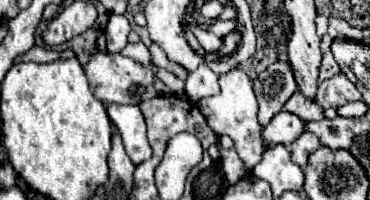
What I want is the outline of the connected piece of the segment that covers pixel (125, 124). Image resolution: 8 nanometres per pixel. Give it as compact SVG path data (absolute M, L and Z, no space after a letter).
M109 104L107 106L107 116L115 124L115 128L121 134L121 140L125 144L125 150L133 164L141 164L151 158L151 146L147 142L145 134L145 120L139 110L139 106L119 106L119 104Z

